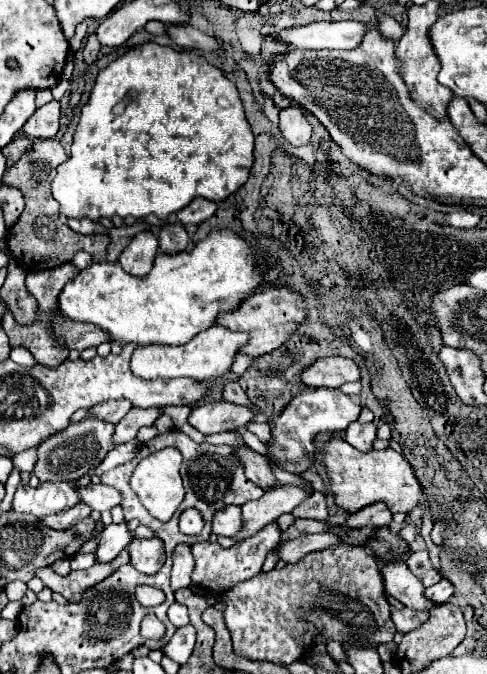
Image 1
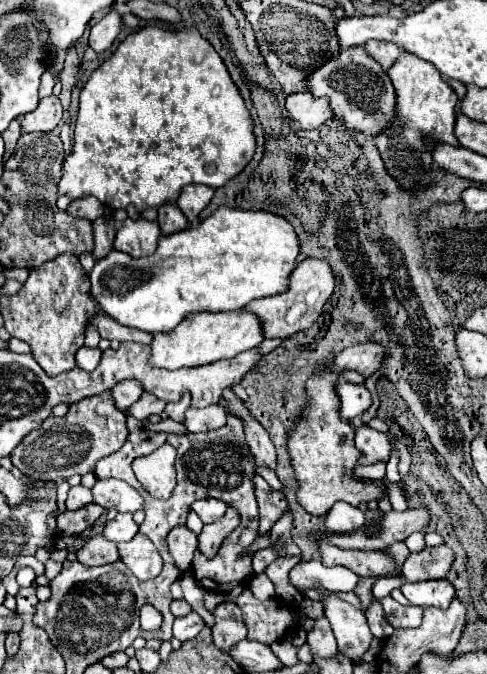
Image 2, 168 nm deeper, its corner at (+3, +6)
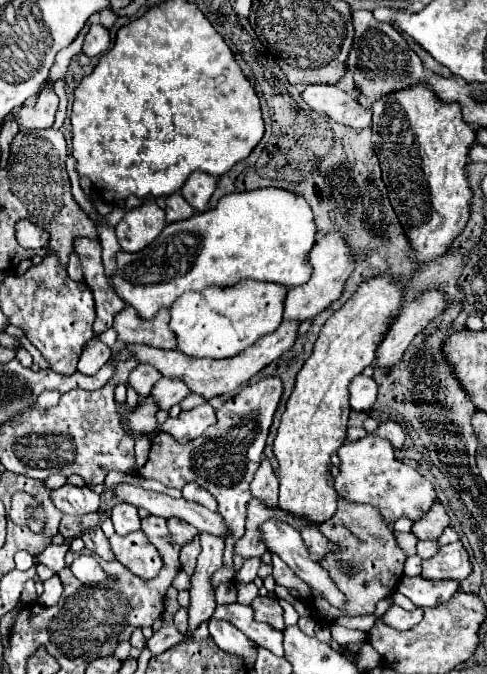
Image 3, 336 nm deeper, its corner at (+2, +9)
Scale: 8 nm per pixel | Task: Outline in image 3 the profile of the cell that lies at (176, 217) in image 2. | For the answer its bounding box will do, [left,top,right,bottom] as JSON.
[166,193,194,223]

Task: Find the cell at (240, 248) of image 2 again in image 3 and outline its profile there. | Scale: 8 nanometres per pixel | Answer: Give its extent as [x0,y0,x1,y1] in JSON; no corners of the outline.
[110,189,314,319]

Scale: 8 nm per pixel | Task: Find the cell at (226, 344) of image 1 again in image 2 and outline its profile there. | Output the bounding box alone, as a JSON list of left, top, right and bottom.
[151,310,263,370]

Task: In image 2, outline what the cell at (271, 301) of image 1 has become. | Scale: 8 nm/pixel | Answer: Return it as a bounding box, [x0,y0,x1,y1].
[247,258,335,338]

